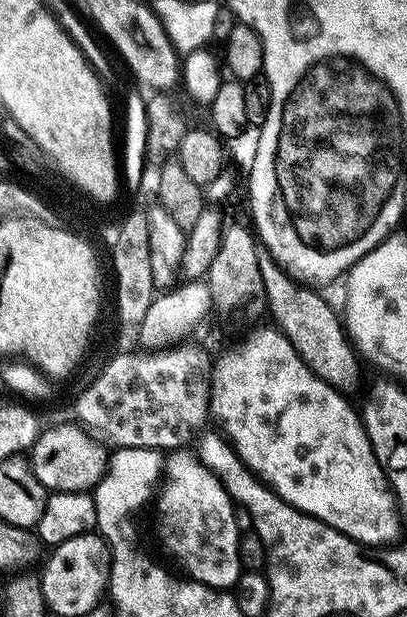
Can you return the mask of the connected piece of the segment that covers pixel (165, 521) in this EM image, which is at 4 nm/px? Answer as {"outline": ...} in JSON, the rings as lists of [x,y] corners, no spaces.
{"outline":[[[175,450],[166,457],[161,483],[153,500],[155,536],[190,579],[198,584],[208,584],[211,588],[231,590],[241,571],[241,527],[235,521],[237,508],[215,473],[194,451],[187,451]]]}

